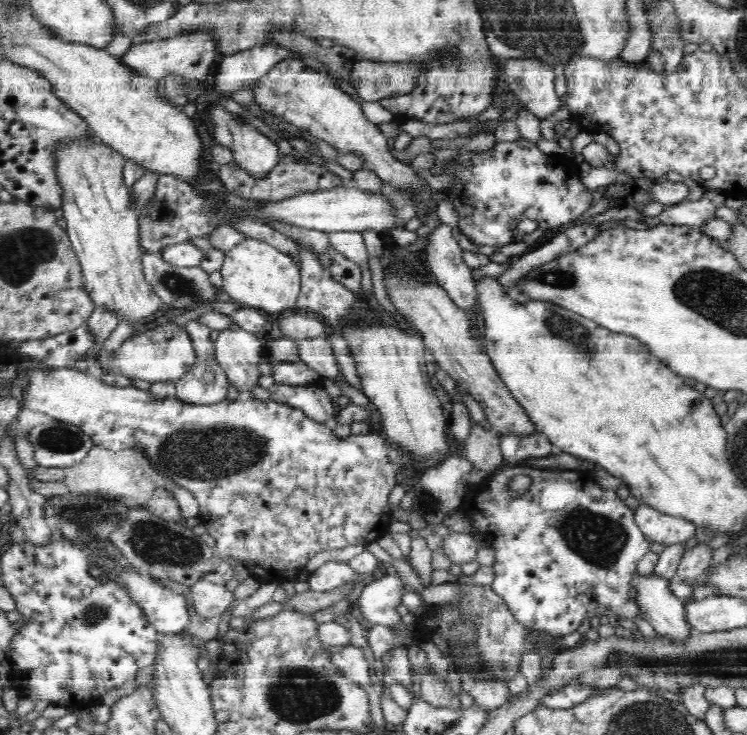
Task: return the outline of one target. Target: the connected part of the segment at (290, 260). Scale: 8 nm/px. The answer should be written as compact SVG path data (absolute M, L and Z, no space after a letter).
M248 237L239 241L234 248L226 251L220 273L226 294L241 306L263 309L269 313L288 313L293 311L297 298L301 295L297 258L290 253L282 253L267 241Z

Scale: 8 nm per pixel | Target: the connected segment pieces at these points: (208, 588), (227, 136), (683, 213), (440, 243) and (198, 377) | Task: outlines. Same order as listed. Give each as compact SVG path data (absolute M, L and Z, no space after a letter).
M199 580L191 586L190 595L196 613L206 619L220 617L235 600L226 585L216 585L204 580Z
M213 104L209 108L210 119L214 125L215 140L224 146L229 146L232 151L234 161L236 161L243 169L246 169L254 177L261 177L267 173L280 160L278 154L278 145L276 141L264 134L261 134L249 126L247 122L241 122L232 112L224 109L220 104Z
M712 188L705 189L699 200L686 200L681 203L667 205L658 215L661 223L671 225L688 225L702 232L702 220L710 220L715 216L715 210L723 205L725 196Z
M441 223L426 238L420 249L426 254L426 267L437 285L440 285L449 295L453 297L454 303L458 307L465 309L466 312L476 304L475 281L473 280L473 270L463 262L462 252L457 240L453 237L452 227Z
M197 358L195 363L188 369L188 372L177 380L175 396L179 397L182 401L186 401L186 403L214 404L226 399L228 386L228 377L216 358L204 360Z

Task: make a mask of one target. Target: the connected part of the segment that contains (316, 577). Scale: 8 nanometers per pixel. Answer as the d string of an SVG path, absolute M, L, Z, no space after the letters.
M328 561L310 573L307 582L310 589L326 592L348 583L350 580L353 580L354 576L354 569L352 569L349 563Z

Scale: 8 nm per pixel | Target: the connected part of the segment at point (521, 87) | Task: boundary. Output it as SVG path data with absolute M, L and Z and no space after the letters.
M508 59L499 67L508 88L538 119L546 119L560 108L555 70L551 65L533 59Z

